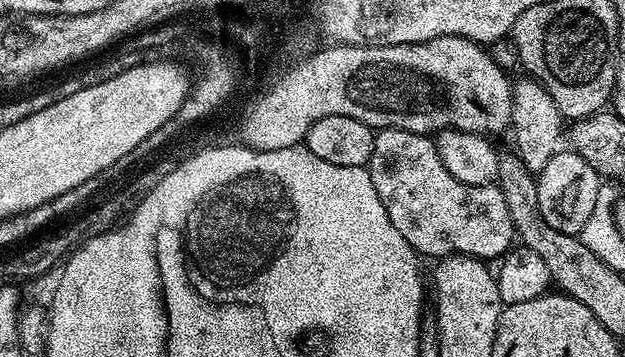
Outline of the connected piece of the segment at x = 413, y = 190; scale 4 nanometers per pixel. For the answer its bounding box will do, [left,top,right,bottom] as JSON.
[368,128,516,262]

